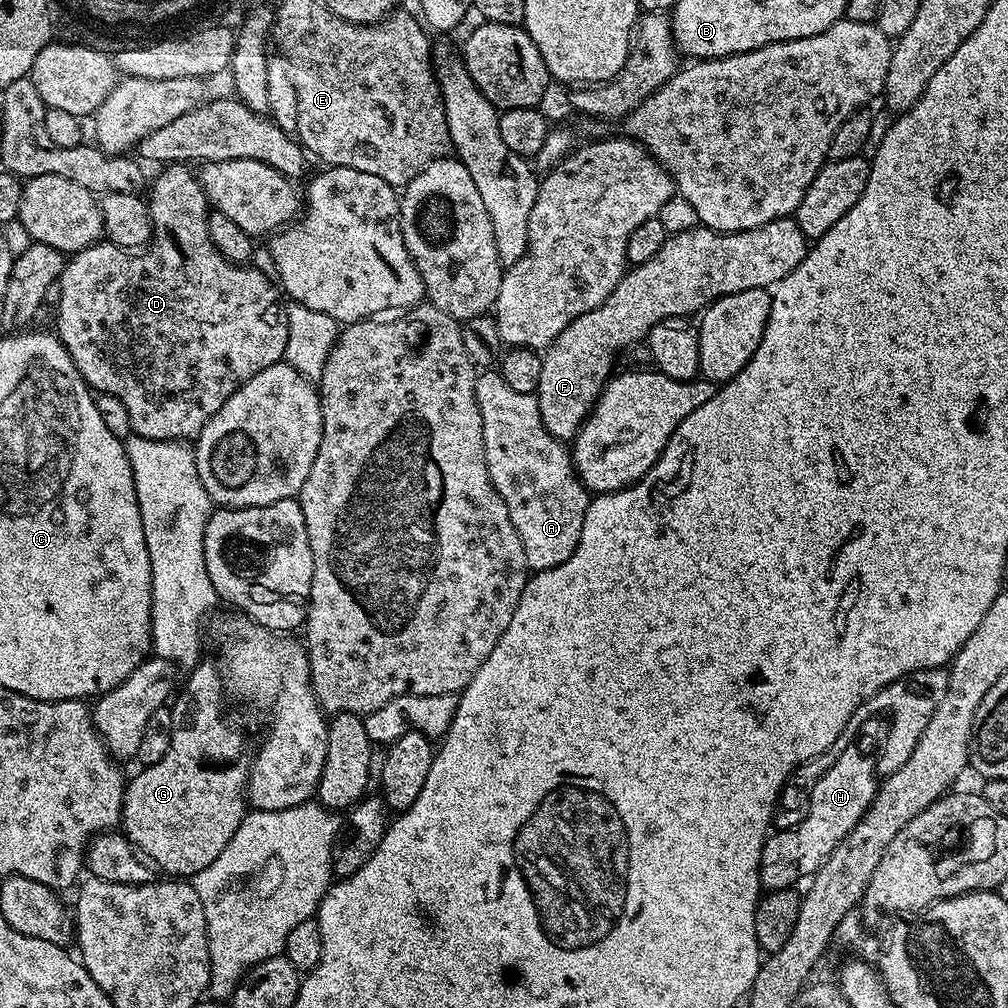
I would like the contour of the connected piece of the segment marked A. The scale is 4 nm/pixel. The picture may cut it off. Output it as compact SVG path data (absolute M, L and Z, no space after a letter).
M484 370L477 375L476 397L482 414L482 442L486 446L490 482L494 482L494 490L498 490L502 502L506 502L506 510L510 510L510 522L514 522L514 530L518 530L518 538L522 538L522 550L526 550L529 569L545 572L547 568L562 566L562 562L574 554L578 538L582 538L582 522L590 499L588 489L572 465L569 445L546 430L536 395L506 386L499 371Z

